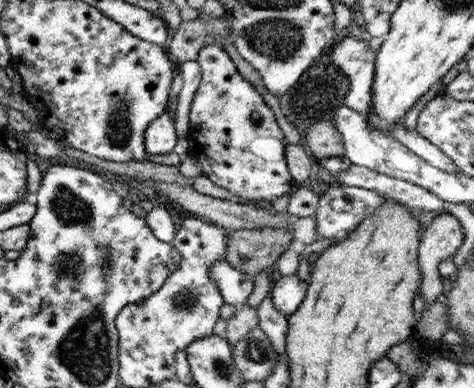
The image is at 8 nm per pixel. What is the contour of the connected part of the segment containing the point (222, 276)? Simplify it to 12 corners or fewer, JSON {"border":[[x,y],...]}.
{"border":[[227,260],[211,265],[211,279],[230,305],[254,291],[252,278]]}

